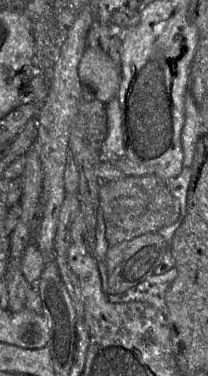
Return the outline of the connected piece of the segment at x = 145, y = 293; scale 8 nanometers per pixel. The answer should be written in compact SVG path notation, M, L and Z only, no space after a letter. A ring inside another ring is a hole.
M173 267L167 273L162 275L152 275L145 282L118 295L110 295L108 299L111 303L144 302L148 303L159 311L165 317L168 313L165 295L166 291L177 277L177 269Z

